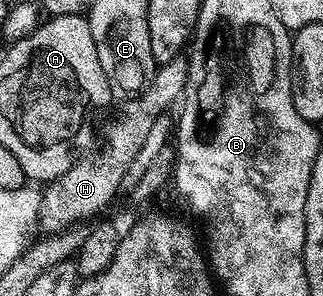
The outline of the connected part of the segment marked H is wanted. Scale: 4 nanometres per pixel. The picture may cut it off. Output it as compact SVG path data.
M178 58L175 60L172 60L171 62L167 62L166 64L160 65L158 67L157 71L154 72L153 77L151 78L151 82L148 84L147 87L142 92L137 93L136 96L126 99L124 101L125 104L122 106L121 109L118 110L117 113L114 114L113 116L113 121L110 122L109 125L106 126L105 128L105 133L102 134L100 133L99 139L82 155L80 160L77 160L73 165L71 166L71 170L67 170L67 174L63 174L59 179L52 181L48 185L49 188L46 190L46 192L43 192L43 195L41 196L41 210L39 213L39 224L46 229L44 231L46 233L52 233L52 232L64 232L74 226L80 225L82 222L80 220L89 220L92 221L94 218L92 216L97 216L100 214L101 211L104 210L105 207L108 206L109 203L112 202L113 199L116 198L116 196L119 196L119 193L121 192L121 183L123 182L123 174L127 174L127 166L131 166L131 161L134 160L135 154L139 154L139 150L141 147L143 147L143 141L146 140L147 134L149 131L151 131L151 126L155 126L155 122L160 118L160 116L166 115L170 110L168 109L169 107L176 105L178 101L182 99L184 90L185 90L185 83L187 82L187 78L189 77L189 65L186 63L184 59Z

